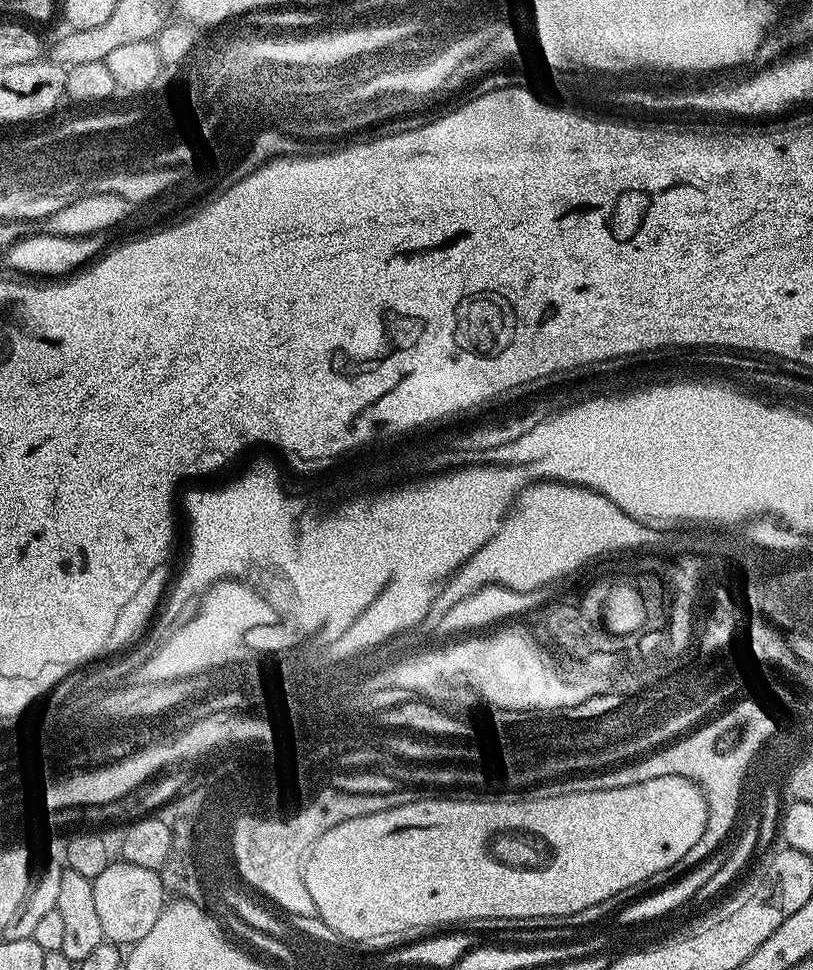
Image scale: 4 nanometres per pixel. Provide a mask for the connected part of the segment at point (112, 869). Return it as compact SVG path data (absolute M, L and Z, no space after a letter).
M117 859L102 874L92 880L94 886L94 907L102 925L102 934L110 944L131 946L146 934L150 934L154 922L162 914L166 903L166 891L160 880L160 872L146 870L146 866L134 866Z

